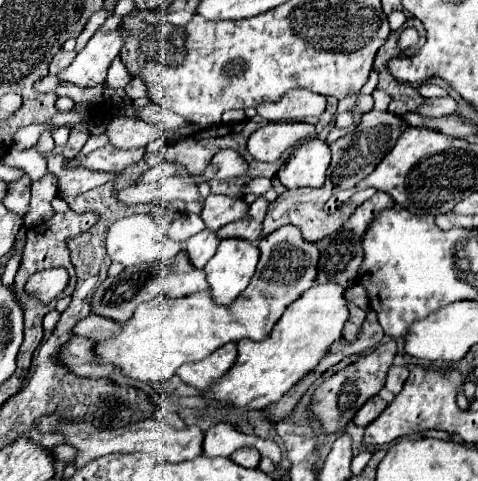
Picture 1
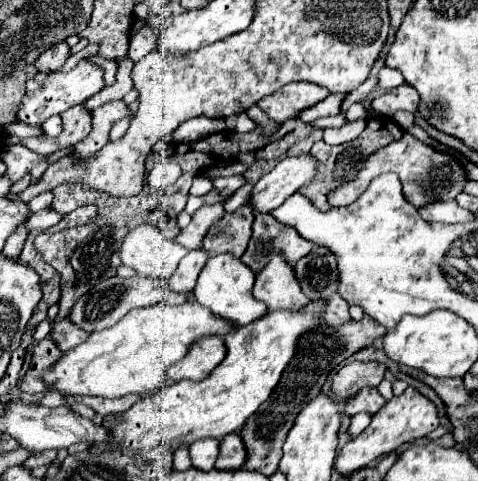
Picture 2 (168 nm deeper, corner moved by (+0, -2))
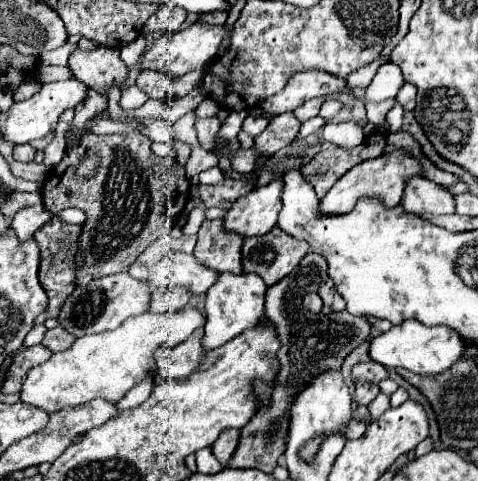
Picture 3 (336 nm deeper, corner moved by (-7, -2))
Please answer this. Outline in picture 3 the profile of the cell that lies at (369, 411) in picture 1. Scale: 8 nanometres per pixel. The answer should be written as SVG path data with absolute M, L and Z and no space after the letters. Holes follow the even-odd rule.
M355 382L355 400L359 406L369 406L377 394L379 394L379 386L377 384L369 384L369 382Z

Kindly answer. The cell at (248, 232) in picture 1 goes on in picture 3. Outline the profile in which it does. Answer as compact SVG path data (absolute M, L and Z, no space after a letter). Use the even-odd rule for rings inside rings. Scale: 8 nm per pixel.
M223 218L217 220L205 220L197 234L197 246L195 246L195 258L203 266L209 266L215 272L231 270L233 274L239 274L243 270L241 266L241 246L243 236L237 232L227 232L223 226Z

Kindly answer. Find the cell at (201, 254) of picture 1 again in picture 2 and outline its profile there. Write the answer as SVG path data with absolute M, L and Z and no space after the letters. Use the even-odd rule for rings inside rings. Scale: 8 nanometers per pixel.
M190 250L186 258L178 264L178 270L172 274L172 278L166 282L168 290L172 292L192 292L196 286L196 278L200 270L204 268L208 260L208 254L204 250Z

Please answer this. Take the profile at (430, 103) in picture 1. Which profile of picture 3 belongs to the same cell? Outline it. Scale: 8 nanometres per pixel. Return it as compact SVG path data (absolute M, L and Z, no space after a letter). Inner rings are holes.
M403 84L403 88L399 90L399 94L397 94L397 100L399 100L399 104L405 108L405 110L413 110L415 108L415 96L417 96L417 90L415 90L415 86L411 86L411 84Z

